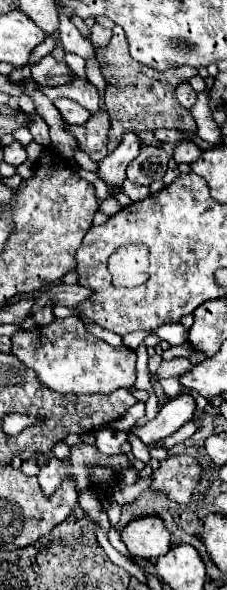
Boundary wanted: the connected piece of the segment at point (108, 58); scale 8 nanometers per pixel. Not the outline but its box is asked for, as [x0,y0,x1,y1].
[97,26,197,152]

